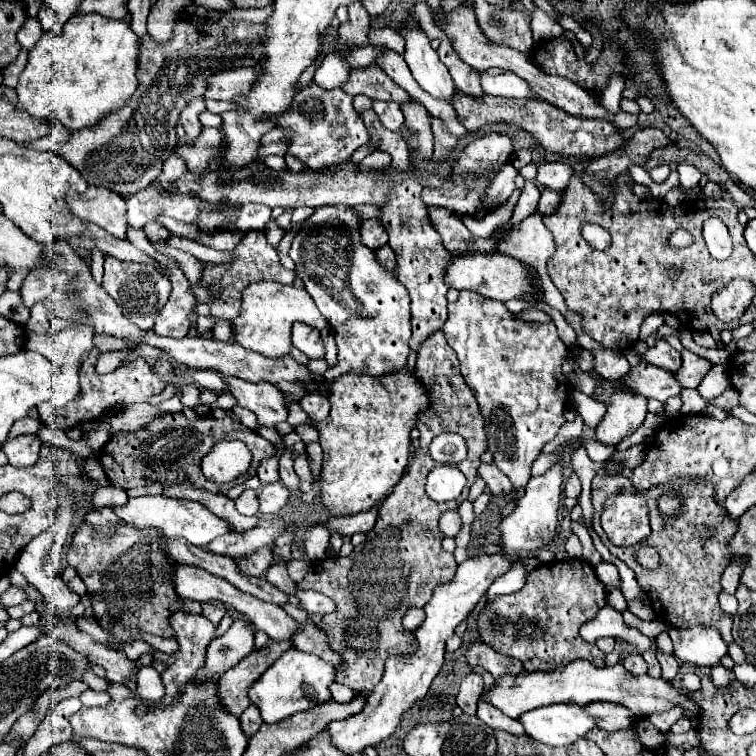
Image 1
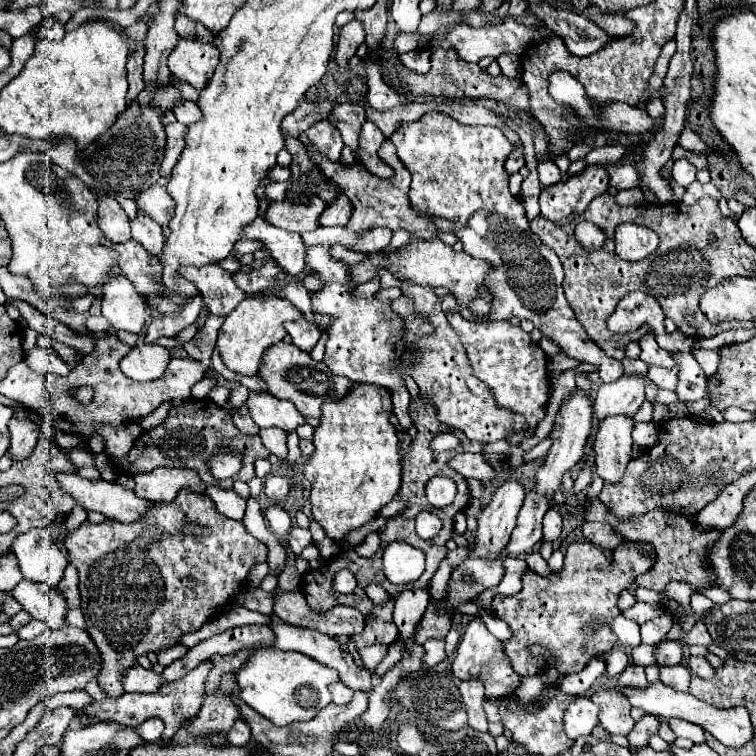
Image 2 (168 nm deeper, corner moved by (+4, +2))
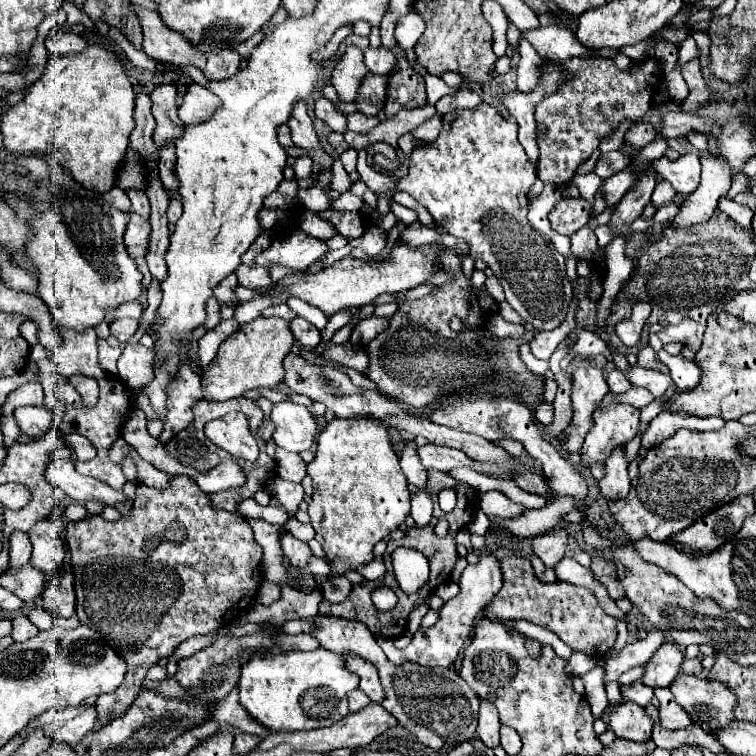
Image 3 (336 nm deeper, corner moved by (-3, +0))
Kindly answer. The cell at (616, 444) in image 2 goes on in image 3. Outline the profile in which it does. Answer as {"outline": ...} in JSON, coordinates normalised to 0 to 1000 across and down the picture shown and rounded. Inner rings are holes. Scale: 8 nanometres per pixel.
{"outline":[[[815,591],[799,612],[799,631],[794,634],[794,649],[802,660],[825,660],[833,647],[828,591]]]}

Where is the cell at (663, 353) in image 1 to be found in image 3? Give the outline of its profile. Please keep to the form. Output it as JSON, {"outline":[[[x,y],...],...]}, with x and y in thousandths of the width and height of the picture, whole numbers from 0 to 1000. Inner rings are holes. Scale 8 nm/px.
{"outline":[[[860,456],[852,459],[852,462],[844,467],[844,483],[847,483],[847,485],[854,485],[854,488],[868,488],[868,491],[884,493],[884,485],[870,478],[868,464],[865,464]]]}

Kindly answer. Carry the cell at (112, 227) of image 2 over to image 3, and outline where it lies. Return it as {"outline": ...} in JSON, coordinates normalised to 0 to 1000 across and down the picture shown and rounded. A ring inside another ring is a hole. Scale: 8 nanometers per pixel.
{"outline":[[[172,282],[172,292],[167,298],[164,308],[164,324],[172,340],[183,340],[193,335],[196,327],[196,313],[198,313],[198,295],[188,290],[185,284]]]}

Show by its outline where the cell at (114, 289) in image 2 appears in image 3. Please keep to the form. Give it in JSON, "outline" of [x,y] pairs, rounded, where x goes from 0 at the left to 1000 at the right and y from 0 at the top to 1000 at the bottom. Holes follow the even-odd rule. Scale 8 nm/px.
{"outline":[[[164,419],[164,422],[153,422],[153,425],[146,427],[146,440],[148,440],[159,454],[167,454],[180,438],[183,438],[183,422]]]}

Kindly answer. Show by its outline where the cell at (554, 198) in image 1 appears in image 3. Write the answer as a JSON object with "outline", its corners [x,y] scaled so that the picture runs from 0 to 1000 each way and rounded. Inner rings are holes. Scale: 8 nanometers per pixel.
{"outline":[[[746,261],[733,271],[725,290],[733,306],[754,313],[778,295],[780,284],[783,284],[783,271],[772,261],[762,261],[762,263]]]}

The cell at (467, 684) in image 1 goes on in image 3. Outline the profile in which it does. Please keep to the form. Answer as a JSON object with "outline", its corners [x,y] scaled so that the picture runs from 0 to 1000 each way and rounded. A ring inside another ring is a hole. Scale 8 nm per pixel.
{"outline":[[[635,925],[635,954],[632,954],[632,975],[643,983],[643,988],[659,988],[659,964],[661,951],[653,938],[653,930],[648,925]]]}

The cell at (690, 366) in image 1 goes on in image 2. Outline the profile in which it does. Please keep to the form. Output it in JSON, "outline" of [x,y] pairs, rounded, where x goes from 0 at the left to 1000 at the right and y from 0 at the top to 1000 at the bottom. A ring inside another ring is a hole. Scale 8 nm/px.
{"outline":[[[858,485],[858,501],[872,512],[872,515],[893,515],[896,509],[896,485],[890,488],[877,488],[877,485]]]}

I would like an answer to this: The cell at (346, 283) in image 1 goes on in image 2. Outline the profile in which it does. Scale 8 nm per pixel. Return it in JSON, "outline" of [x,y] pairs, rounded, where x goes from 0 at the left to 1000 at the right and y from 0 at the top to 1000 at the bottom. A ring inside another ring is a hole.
{"outline":[[[409,327],[406,329],[406,351],[414,356],[414,361],[427,372],[427,382],[411,388],[411,401],[417,414],[433,414],[443,419],[440,430],[433,435],[435,451],[430,462],[427,480],[446,496],[454,496],[464,501],[467,507],[493,507],[493,509],[507,509],[517,515],[520,525],[520,544],[528,554],[528,562],[533,567],[533,604],[544,594],[544,575],[541,567],[546,565],[546,554],[541,549],[541,520],[536,512],[536,504],[530,501],[525,491],[525,478],[522,478],[522,456],[536,446],[536,433],[533,422],[525,419],[515,409],[515,398],[504,401],[496,393],[491,396],[470,396],[467,393],[467,380],[462,377],[462,358],[459,351],[440,343],[435,337],[435,327]]]}

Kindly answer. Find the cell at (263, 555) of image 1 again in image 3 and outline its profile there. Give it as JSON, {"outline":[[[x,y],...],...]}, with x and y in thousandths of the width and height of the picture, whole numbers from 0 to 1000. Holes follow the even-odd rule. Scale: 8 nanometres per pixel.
{"outline":[[[233,628],[225,639],[225,644],[220,649],[204,649],[201,644],[185,644],[180,647],[180,660],[177,660],[177,676],[169,684],[161,684],[151,692],[138,689],[132,681],[116,681],[106,689],[93,689],[87,697],[87,716],[90,716],[90,726],[95,734],[95,753],[98,753],[98,763],[101,763],[101,813],[108,821],[108,827],[130,835],[140,851],[146,851],[146,856],[151,861],[156,861],[156,866],[161,866],[161,872],[167,874],[167,896],[161,901],[161,906],[148,914],[148,917],[135,917],[127,927],[130,935],[130,954],[132,956],[143,956],[148,948],[159,948],[169,940],[172,930],[183,922],[183,917],[188,914],[188,901],[193,896],[193,888],[198,880],[209,877],[214,869],[225,869],[230,864],[230,858],[246,848],[249,843],[259,843],[259,840],[275,840],[278,835],[286,835],[296,827],[304,827],[320,808],[328,806],[328,800],[339,792],[341,776],[347,771],[347,755],[344,755],[344,745],[347,745],[347,726],[341,724],[341,718],[336,718],[331,694],[325,692],[325,687],[317,679],[302,679],[296,673],[286,673],[278,665],[275,652],[270,652],[257,634],[251,634],[249,628]]]}

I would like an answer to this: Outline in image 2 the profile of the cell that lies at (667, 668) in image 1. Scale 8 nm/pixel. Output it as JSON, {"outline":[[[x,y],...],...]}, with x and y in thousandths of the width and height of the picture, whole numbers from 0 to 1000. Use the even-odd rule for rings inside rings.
{"outline":[[[890,880],[890,882],[874,882],[874,901],[893,911],[893,914],[911,914],[911,885],[906,880]]]}

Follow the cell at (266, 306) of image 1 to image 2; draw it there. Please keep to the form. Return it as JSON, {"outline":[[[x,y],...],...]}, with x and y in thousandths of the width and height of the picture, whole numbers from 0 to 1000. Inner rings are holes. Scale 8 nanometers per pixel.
{"outline":[[[340,390],[340,393],[321,396],[313,403],[313,409],[308,409],[300,417],[295,433],[290,435],[287,464],[290,464],[298,485],[316,493],[316,496],[329,496],[329,499],[340,496],[343,483],[345,483],[345,470],[351,467],[351,462],[374,451],[374,446],[377,446],[374,427],[380,422],[396,422],[396,419],[398,419],[398,414],[377,393]]]}

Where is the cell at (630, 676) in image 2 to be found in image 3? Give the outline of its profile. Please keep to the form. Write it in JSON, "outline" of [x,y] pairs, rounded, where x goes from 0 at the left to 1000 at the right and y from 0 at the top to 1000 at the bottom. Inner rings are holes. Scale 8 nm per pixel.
{"outline":[[[839,901],[836,906],[825,909],[823,922],[825,922],[825,925],[833,925],[833,927],[839,927],[839,930],[844,930],[847,935],[857,935],[860,925],[865,922],[865,917],[862,917],[862,911],[860,911],[860,909],[854,909],[852,903]]]}

